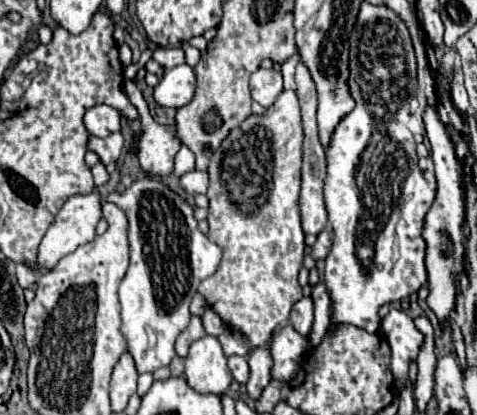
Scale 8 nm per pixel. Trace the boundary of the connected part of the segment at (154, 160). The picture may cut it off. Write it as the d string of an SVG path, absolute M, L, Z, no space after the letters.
M125 80L123 92L129 96L131 104L139 110L141 116L141 142L139 142L139 164L145 172L165 176L173 172L173 158L181 148L181 140L177 138L175 130L169 126L157 124L149 116L147 102L143 100L137 84L133 80Z

